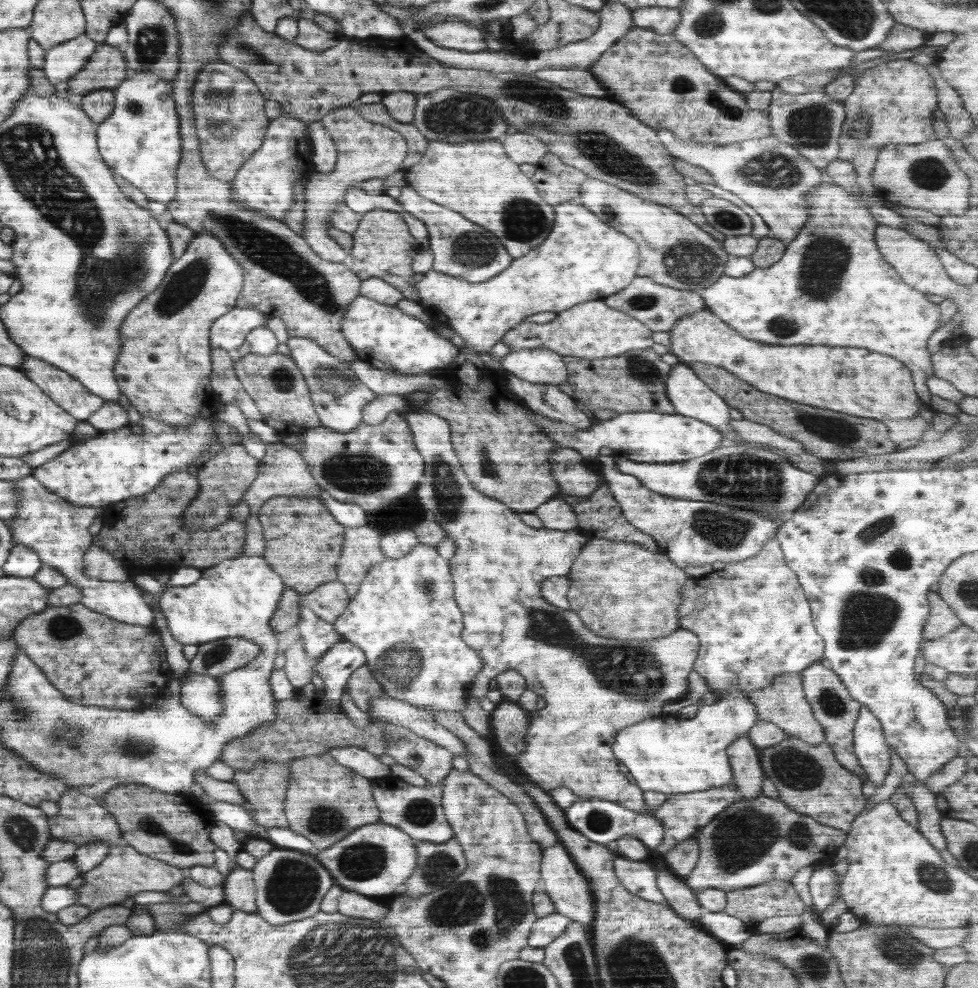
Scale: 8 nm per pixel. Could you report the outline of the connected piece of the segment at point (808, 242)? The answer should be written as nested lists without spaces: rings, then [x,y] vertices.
[[[829,179],[810,190],[807,202],[808,220],[787,249],[782,258],[772,266],[755,268],[741,277],[722,275],[699,296],[718,318],[737,330],[747,339],[771,345],[828,345],[867,348],[901,360],[909,369],[915,391],[929,405],[931,392],[927,382],[934,377],[931,355],[926,344],[939,328],[941,310],[931,304],[926,294],[914,290],[880,254],[874,241],[877,221],[871,213],[871,205],[880,205],[875,194],[862,192],[860,198],[850,196],[842,186]]]

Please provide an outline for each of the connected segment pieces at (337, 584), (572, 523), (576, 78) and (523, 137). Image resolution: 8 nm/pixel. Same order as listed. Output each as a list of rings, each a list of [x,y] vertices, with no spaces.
[[[338,579],[321,584],[312,592],[301,595],[304,606],[311,608],[322,620],[331,623],[344,612],[349,599],[345,585]]]
[[[560,496],[552,497],[533,512],[543,522],[543,528],[550,530],[570,531],[579,523],[573,508]]]
[[[550,67],[534,71],[533,75],[540,80],[547,80],[584,96],[605,98],[607,94],[606,89],[593,77],[593,73],[588,69]]]
[[[518,131],[503,140],[506,157],[518,166],[540,163],[542,157],[548,153],[544,144],[545,142],[540,141],[533,134]]]

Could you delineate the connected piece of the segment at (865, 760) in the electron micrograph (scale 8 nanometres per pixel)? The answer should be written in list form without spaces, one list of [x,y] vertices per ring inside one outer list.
[[[864,705],[853,728],[853,751],[874,786],[880,786],[890,770],[890,753],[881,722]]]

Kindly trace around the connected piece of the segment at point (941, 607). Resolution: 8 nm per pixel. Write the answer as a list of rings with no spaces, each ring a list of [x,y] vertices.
[[[929,590],[927,599],[930,610],[928,620],[922,632],[923,639],[932,640],[944,637],[954,632],[961,625],[961,620],[942,598],[940,598],[937,592]]]

